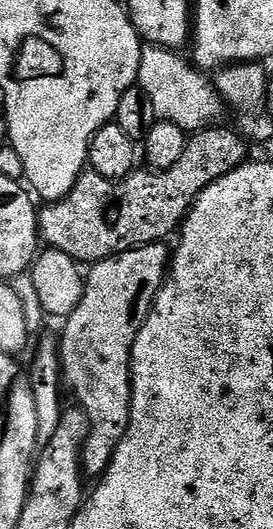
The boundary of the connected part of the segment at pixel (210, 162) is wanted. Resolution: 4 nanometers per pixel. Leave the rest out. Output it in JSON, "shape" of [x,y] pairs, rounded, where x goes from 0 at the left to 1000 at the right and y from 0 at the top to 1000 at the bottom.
{"shape":[[[791,234],[703,251],[678,289],[634,318],[498,318],[440,344],[407,344],[330,318],[308,321],[220,382],[176,382],[143,397],[147,452],[183,471],[238,476],[238,484],[293,499],[344,499],[443,476],[597,457],[626,440],[630,448],[736,363],[908,304],[908,270],[890,253],[810,240]]]}

